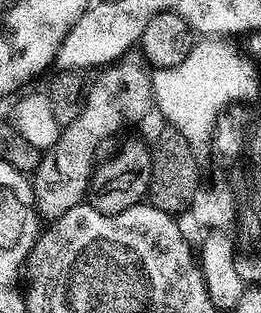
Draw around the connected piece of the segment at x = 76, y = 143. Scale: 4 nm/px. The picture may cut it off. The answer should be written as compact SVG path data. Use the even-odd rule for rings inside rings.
M125 57L107 64L93 83L91 80L80 115L61 130L55 145L41 154L40 164L30 182L37 212L45 220L62 217L62 213L85 202L88 182L92 180L92 172L98 163L95 155L98 145L106 138L115 136L124 119L144 119L148 110L153 110L154 96L149 68L139 58L131 58Z

